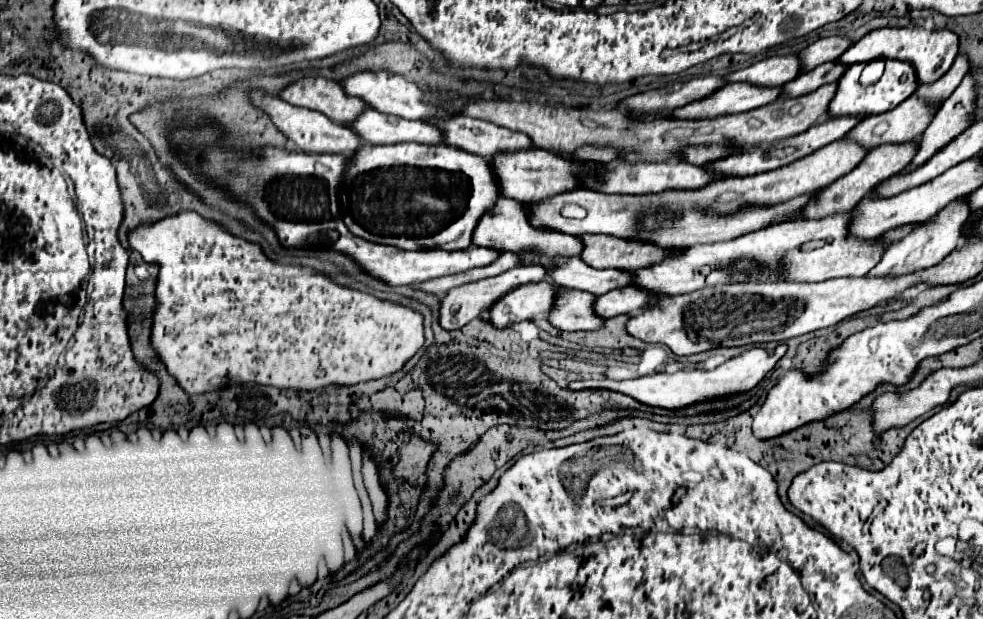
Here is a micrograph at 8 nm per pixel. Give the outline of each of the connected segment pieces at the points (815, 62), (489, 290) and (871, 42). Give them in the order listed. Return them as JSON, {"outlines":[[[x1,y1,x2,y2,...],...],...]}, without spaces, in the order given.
{"outlines":[[[840,36,816,40,814,44,806,46,802,52,798,52,800,74,804,74,806,70,814,70,816,66,820,66,824,62,836,60,848,46,850,46,850,42,846,38,840,38]],[[516,266,504,274,498,274,494,278,484,278,478,282,470,282,470,284,462,284,458,288,452,288,444,300,442,300,442,310,440,310,440,324,446,330,456,330,466,326,470,320,474,318,488,318,488,310,492,308,492,304,496,304,502,294,508,294,508,290,514,290,516,286,522,286,524,282,540,282,548,276,548,268,544,266]],[[878,28,868,32,862,40,852,44,840,58,842,66,850,66,856,62,872,62,872,60,906,60,914,66,918,84,932,84,940,80,952,66,954,58,958,54,958,36,950,30,936,30,936,32,926,32,924,28]]]}

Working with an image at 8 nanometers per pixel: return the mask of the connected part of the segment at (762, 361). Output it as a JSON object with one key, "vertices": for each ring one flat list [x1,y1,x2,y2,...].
{"vertices":[[780,342,774,350,766,350,762,346,754,346,746,350,744,354,738,354,730,358,726,364,714,368,714,370,678,370,674,374,668,372,658,372,658,374,646,374,634,380,622,380,622,382,600,382,600,388,610,388,616,392,624,392,644,404,650,406,662,406,662,408,682,408,700,400,710,400,718,396,728,396,734,392,746,392,754,388,774,366,776,362,784,356,786,344]]}

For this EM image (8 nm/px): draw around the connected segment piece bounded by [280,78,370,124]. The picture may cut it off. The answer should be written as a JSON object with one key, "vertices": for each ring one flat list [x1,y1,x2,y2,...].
{"vertices":[[326,78,298,80,296,84,284,88,280,92,280,98,300,108,318,110,332,118,332,122,340,124,352,124,352,120,358,118,360,112,370,108,362,98,346,94,338,82]]}

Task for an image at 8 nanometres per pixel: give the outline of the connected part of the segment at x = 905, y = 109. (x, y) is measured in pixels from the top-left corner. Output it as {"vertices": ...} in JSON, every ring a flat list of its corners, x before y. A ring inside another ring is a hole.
{"vertices":[[910,96,894,110,888,110,888,114,876,114,860,120,860,124,844,138,852,138,868,150,880,144,902,144,920,136,928,128,928,122,932,122,934,114,936,108,916,96]]}

